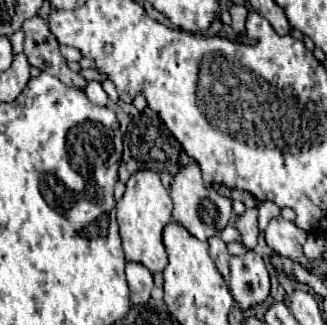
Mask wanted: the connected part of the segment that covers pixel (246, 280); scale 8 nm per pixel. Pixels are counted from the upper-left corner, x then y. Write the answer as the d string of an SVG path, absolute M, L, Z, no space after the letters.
M246 251L244 255L232 257L228 287L240 309L264 303L270 291L270 279L262 257L254 251Z

